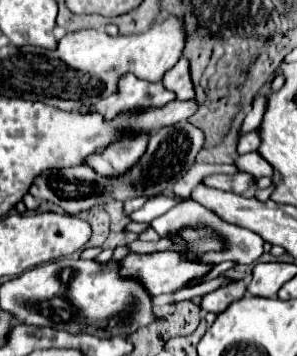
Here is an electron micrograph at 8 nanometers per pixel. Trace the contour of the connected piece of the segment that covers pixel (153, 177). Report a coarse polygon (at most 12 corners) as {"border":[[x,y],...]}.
{"border":[[201,131],[153,133],[119,177],[89,165],[47,171],[31,195],[69,215],[159,195],[189,171]]}

